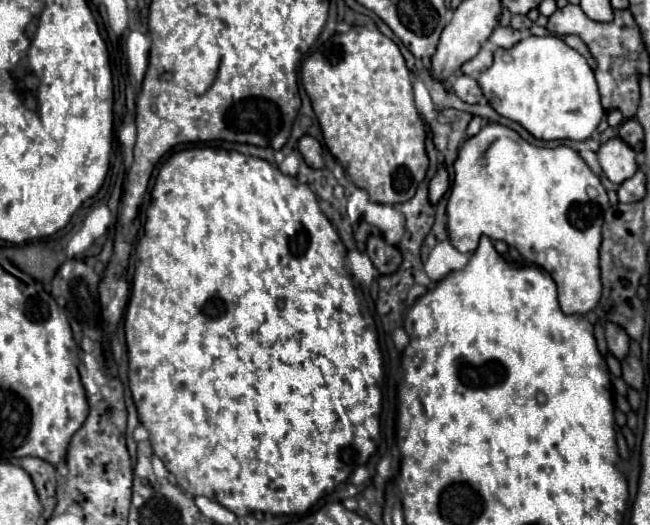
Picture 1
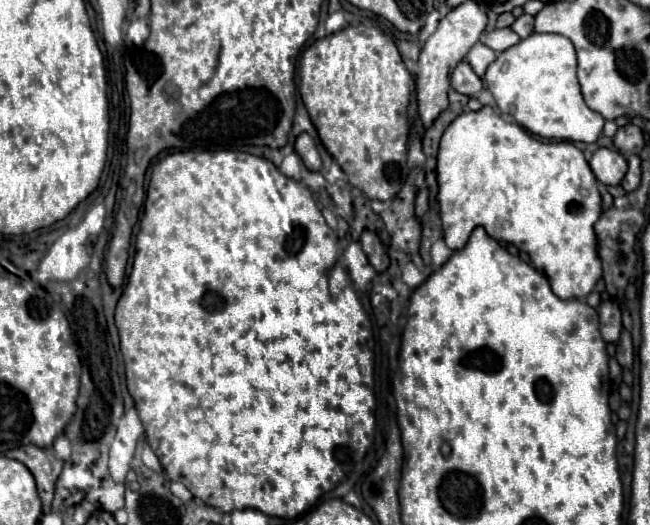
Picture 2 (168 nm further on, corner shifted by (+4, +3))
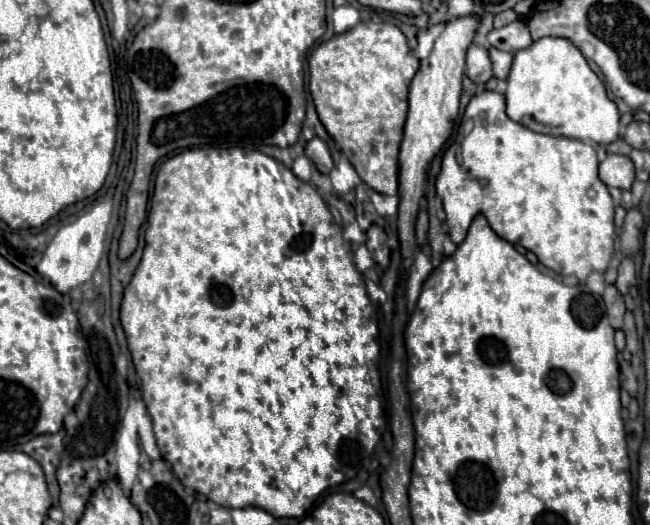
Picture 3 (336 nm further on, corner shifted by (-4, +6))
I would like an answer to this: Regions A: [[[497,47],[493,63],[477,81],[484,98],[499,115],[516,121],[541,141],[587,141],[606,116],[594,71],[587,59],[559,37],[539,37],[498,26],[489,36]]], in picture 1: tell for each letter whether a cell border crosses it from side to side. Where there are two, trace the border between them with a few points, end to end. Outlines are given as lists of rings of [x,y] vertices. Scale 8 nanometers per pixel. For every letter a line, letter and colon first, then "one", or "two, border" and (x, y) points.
A: two, border (525, 35), (508, 48), (497, 48)

